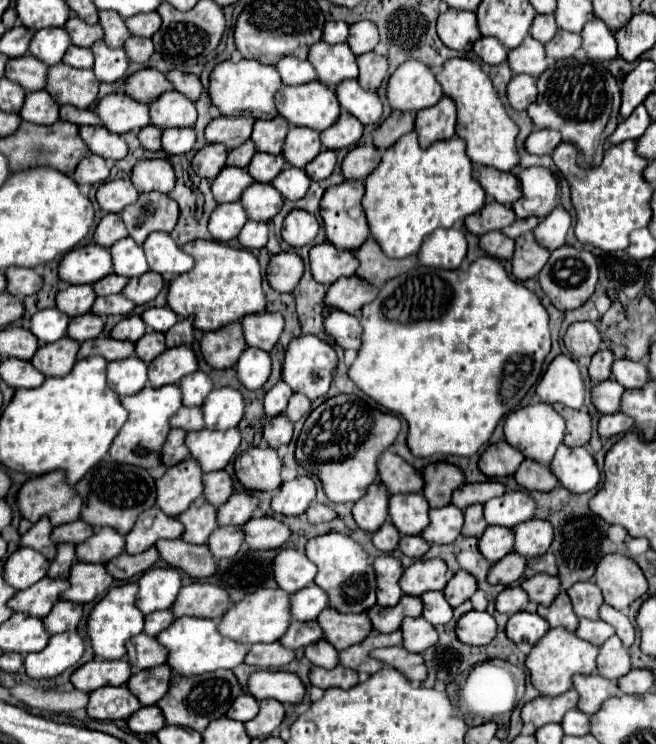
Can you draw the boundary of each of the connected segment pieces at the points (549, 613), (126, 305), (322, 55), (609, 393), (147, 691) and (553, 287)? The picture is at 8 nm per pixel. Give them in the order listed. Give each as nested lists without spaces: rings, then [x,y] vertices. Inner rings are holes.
[[[560,592],[558,598],[550,606],[538,606],[538,614],[548,620],[550,628],[564,626],[566,630],[574,632],[578,628],[578,616],[572,610],[572,602],[568,600],[566,592]]]
[[[112,294],[112,296],[100,296],[94,306],[92,312],[100,314],[100,316],[110,316],[110,314],[120,314],[120,316],[128,316],[134,310],[134,302],[128,300],[124,294]]]
[[[316,42],[310,48],[308,60],[318,72],[318,80],[336,86],[346,78],[356,78],[358,76],[358,64],[356,56],[348,48],[348,44],[326,44],[326,42]]]
[[[616,380],[598,382],[592,388],[592,402],[600,414],[614,414],[620,410],[622,394],[624,394],[624,388],[616,384]]]
[[[162,664],[162,666],[154,668],[154,670],[140,670],[140,672],[136,672],[128,680],[126,686],[140,700],[142,706],[152,706],[168,692],[170,676],[172,676],[172,668],[168,664]],[[150,672],[154,672],[154,678],[148,678]]]
[[[564,244],[564,248],[558,248],[550,254],[550,260],[542,268],[538,282],[542,286],[542,292],[550,298],[550,302],[558,310],[566,310],[566,312],[576,310],[594,294],[594,288],[598,282],[596,258],[592,252],[588,252],[584,248],[574,248],[574,246]]]

